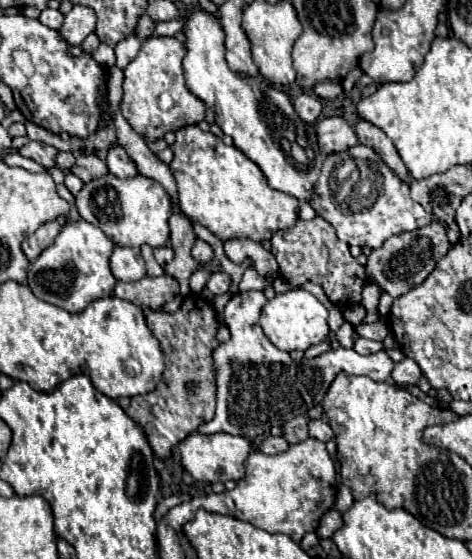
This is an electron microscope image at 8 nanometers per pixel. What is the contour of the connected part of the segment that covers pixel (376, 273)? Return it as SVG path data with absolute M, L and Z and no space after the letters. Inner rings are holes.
M432 221L430 225L410 231L410 233L400 233L384 241L380 249L374 249L368 255L366 263L366 275L370 277L372 283L376 283L382 291L386 291L390 297L400 297L408 293L412 287L420 285L436 267L436 263L450 251L450 241L446 237L446 229L438 223Z

